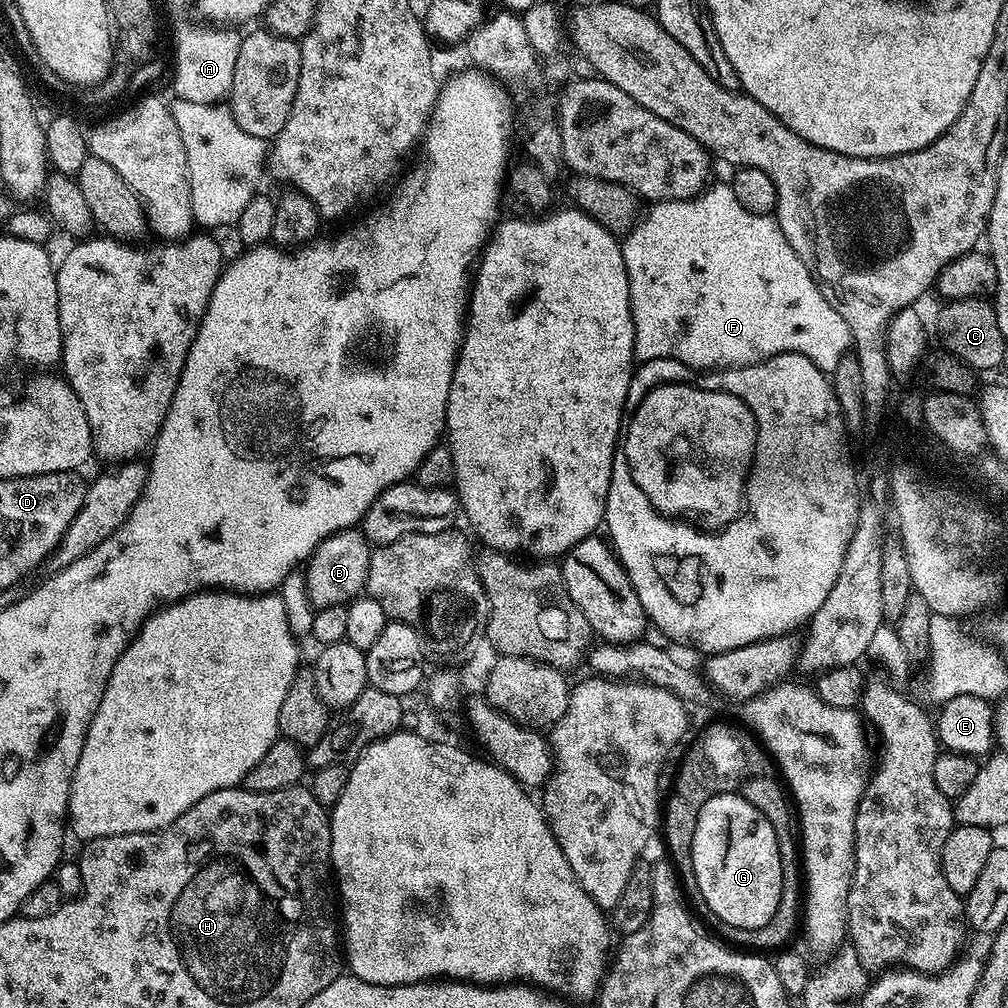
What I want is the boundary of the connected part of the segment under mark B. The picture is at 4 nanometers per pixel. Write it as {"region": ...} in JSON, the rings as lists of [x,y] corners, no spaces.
{"region":[[[347,528],[326,538],[312,551],[303,569],[308,601],[313,609],[326,606],[347,605],[365,591],[370,570],[370,558],[374,548],[369,544],[363,531]]]}

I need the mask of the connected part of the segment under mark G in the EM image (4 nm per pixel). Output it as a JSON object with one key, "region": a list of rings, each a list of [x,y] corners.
{"region":[[[724,792],[710,798],[698,814],[692,839],[694,878],[714,910],[729,929],[758,930],[774,918],[782,898],[782,862],[774,826],[746,798],[736,792]]]}

